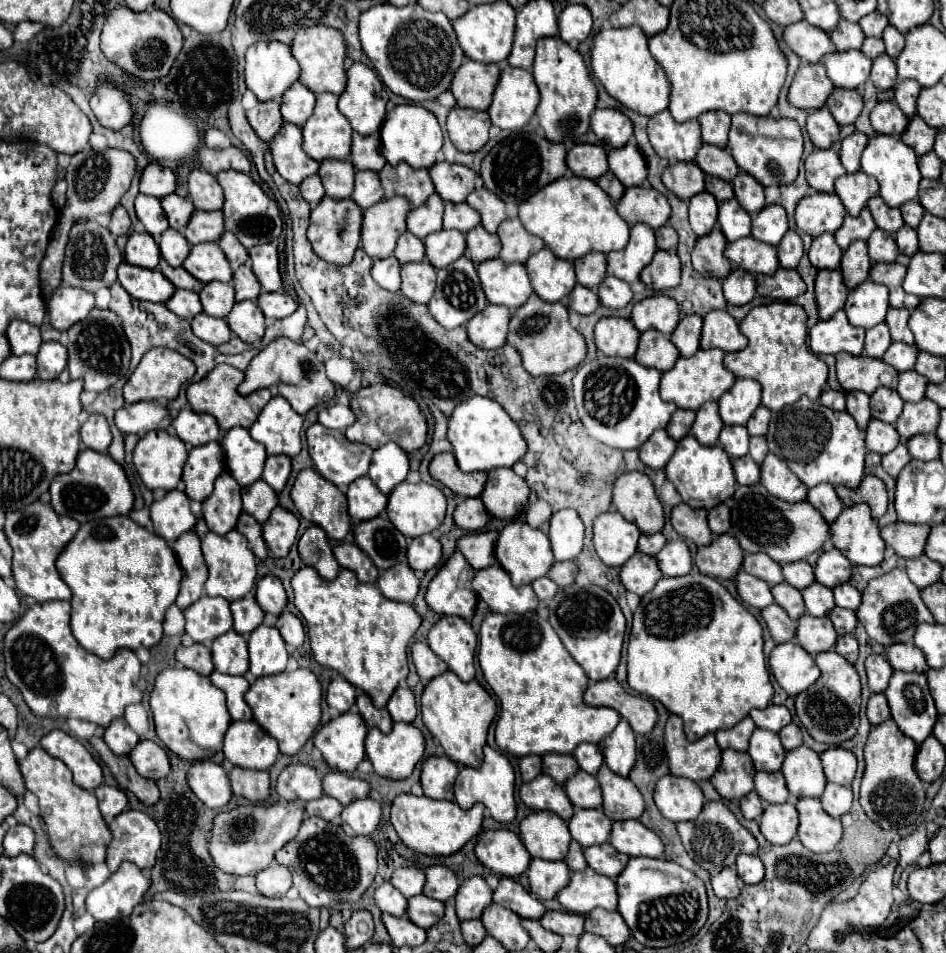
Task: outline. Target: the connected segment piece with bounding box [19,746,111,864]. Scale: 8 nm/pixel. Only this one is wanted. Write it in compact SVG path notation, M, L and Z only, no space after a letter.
M33 748L29 754L19 760L19 770L25 778L27 790L31 790L39 798L41 818L47 826L49 842L57 850L63 860L79 860L83 864L95 864L105 860L107 840L111 840L111 832L107 832L107 824L101 818L97 800L91 792L79 788L73 782L71 770L55 756L43 752L43 748Z

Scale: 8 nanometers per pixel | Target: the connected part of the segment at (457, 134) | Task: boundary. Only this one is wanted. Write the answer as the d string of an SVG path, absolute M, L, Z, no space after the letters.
M455 106L447 116L447 134L461 152L477 152L489 140L491 120L487 112Z

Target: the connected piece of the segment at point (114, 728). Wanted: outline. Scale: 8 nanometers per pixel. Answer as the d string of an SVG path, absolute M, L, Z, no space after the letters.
M119 718L119 720L113 720L107 728L105 728L105 736L103 740L107 742L107 746L115 752L115 754L121 754L121 756L127 756L139 742L139 736L131 730L131 726Z

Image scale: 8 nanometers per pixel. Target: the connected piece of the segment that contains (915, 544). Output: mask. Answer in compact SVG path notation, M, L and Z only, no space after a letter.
M893 522L881 528L881 538L895 550L901 558L919 558L925 550L925 542L929 536L929 528L925 524L903 524Z

